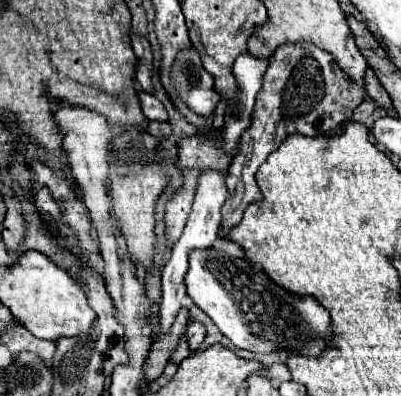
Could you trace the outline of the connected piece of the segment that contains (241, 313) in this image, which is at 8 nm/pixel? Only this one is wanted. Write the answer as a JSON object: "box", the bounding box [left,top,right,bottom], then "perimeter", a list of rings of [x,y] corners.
{"box":[184,248,332,356],"perimeter":[[[206,248],[206,250],[192,250],[190,252],[190,264],[188,272],[184,276],[186,292],[192,298],[192,302],[204,310],[214,324],[220,328],[220,332],[238,348],[258,352],[258,354],[270,354],[270,352],[282,352],[282,354],[306,354],[306,356],[318,356],[326,350],[326,346],[332,342],[330,332],[330,314],[314,300],[314,298],[298,298],[278,284],[274,284],[260,266],[252,266],[246,258],[232,258],[222,250]]]}

